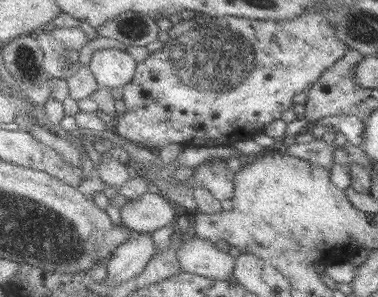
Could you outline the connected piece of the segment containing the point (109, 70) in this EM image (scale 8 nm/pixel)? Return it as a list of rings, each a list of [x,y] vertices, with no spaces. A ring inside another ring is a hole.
[[[114,47],[95,51],[89,66],[100,86],[109,90],[125,87],[138,70],[137,60],[129,52]]]

